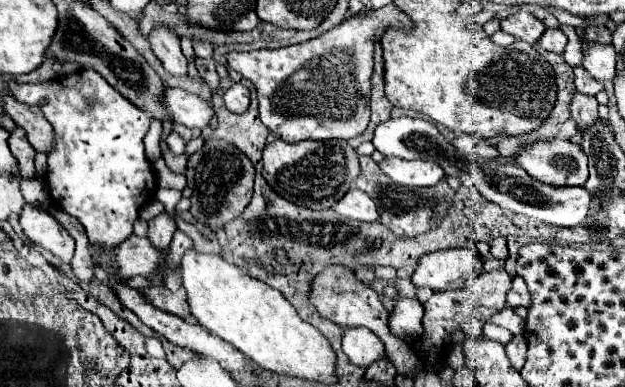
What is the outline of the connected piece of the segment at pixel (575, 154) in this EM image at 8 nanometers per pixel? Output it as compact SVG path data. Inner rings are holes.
M551 138L551 140L539 140L533 144L525 144L513 156L513 160L517 166L527 170L531 174L531 178L549 182L551 186L583 186L585 178L589 176L585 152L581 150L581 146L577 142L571 142L571 140Z

